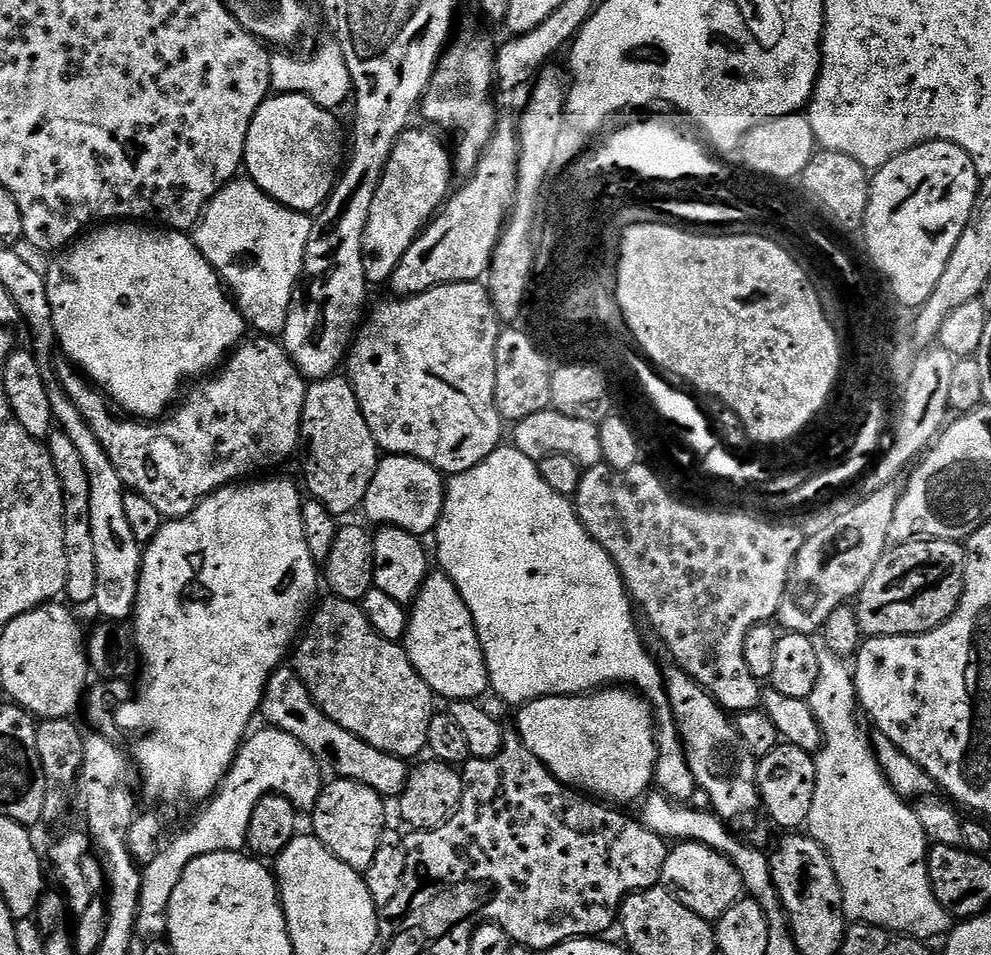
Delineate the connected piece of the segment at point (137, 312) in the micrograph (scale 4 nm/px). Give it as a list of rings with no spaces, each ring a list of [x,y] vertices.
[[[112,222],[107,226],[100,226],[92,231],[81,235],[79,239],[69,244],[59,254],[51,257],[51,264],[46,279],[48,281],[50,310],[54,314],[56,338],[62,352],[64,348],[65,354],[73,360],[71,363],[91,383],[95,384],[101,392],[107,394],[111,403],[117,409],[119,409],[118,407],[125,408],[128,411],[125,413],[129,417],[152,422],[157,418],[163,417],[173,407],[172,399],[176,395],[178,395],[177,397],[181,395],[180,387],[187,380],[193,379],[192,381],[195,381],[197,378],[203,377],[205,374],[211,373],[223,365],[229,353],[245,339],[244,328],[246,329],[246,321],[244,315],[236,307],[235,299],[226,291],[224,281],[221,280],[220,275],[214,270],[214,266],[202,254],[202,250],[197,246],[195,239],[187,231],[165,230],[160,226],[141,226],[136,222]]]

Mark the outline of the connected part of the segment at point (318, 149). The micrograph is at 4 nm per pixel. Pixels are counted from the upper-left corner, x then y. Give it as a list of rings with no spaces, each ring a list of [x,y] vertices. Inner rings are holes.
[[[302,94],[269,95],[254,114],[246,134],[242,168],[247,179],[295,212],[312,214],[323,208],[346,156],[346,132],[340,129],[336,114]]]

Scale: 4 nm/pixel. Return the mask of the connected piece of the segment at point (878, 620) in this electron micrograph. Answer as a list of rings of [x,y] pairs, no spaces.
[[[921,538],[889,547],[854,600],[863,635],[922,636],[945,624],[964,593],[967,561],[965,545],[955,540]]]

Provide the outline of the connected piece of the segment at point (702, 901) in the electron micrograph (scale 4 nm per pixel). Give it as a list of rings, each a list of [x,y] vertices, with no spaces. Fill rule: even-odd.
[[[680,842],[669,851],[660,875],[663,887],[675,896],[682,906],[694,910],[702,919],[715,922],[730,906],[745,895],[744,883],[738,870],[722,854],[710,850],[705,844]]]

